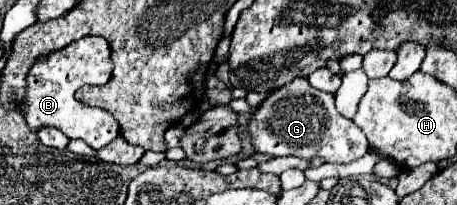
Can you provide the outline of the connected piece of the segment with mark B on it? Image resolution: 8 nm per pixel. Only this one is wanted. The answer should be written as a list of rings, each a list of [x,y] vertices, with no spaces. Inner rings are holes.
[[[83,37],[79,41],[73,41],[65,49],[51,51],[51,55],[39,57],[31,67],[31,73],[27,73],[27,87],[21,103],[21,113],[27,125],[31,127],[31,131],[37,131],[39,127],[57,127],[69,139],[83,139],[93,149],[105,147],[119,135],[119,123],[111,113],[93,109],[77,101],[73,97],[73,91],[83,85],[103,85],[111,79],[111,75],[111,47],[103,37]]]

